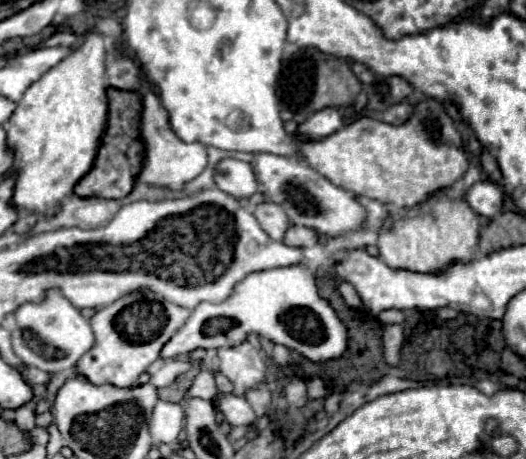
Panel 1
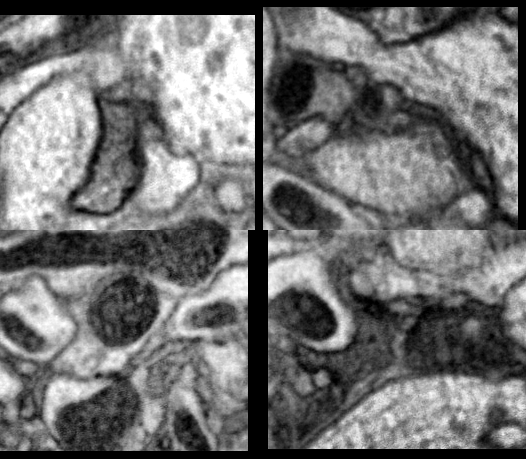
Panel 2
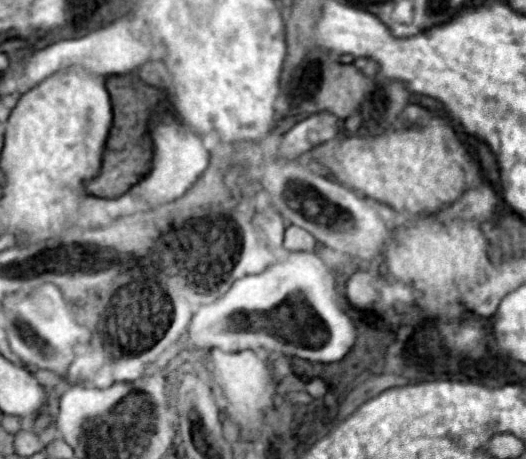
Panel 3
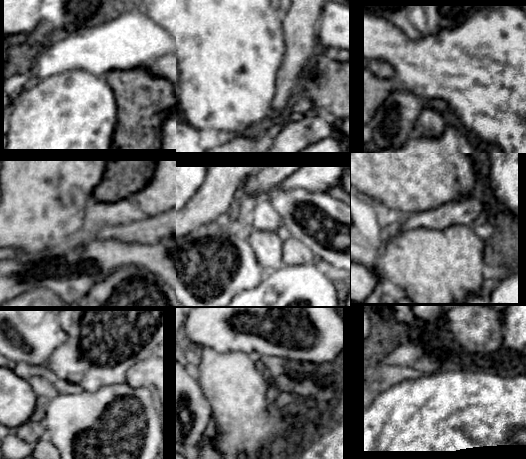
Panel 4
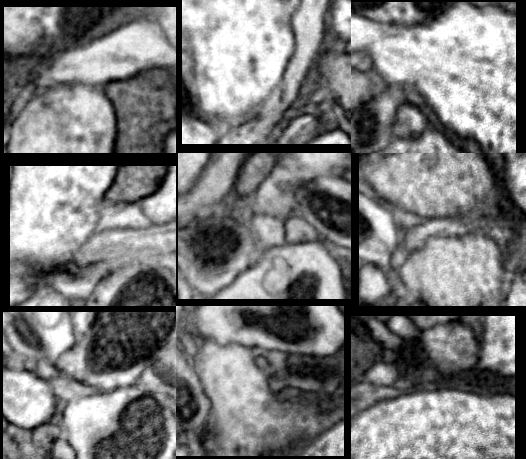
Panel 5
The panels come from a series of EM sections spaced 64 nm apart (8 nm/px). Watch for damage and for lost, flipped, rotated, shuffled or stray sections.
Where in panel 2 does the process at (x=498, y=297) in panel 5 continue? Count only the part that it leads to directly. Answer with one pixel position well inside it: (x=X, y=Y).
(x=443, y=240)

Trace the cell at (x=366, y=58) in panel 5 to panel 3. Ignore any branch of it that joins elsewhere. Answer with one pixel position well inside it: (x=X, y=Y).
(x=369, y=67)

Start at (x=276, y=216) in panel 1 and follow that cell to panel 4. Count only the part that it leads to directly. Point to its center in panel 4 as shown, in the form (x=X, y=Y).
(x=268, y=246)

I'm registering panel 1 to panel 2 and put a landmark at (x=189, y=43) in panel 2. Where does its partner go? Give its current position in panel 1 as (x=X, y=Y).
(x=198, y=28)

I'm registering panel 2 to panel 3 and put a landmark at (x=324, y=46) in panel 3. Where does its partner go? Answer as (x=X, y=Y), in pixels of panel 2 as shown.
(x=315, y=53)

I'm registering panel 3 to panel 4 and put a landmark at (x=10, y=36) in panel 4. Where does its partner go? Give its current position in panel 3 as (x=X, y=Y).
(x=6, y=40)

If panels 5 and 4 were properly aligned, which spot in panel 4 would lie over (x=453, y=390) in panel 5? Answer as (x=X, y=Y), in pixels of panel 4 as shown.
(x=478, y=371)

